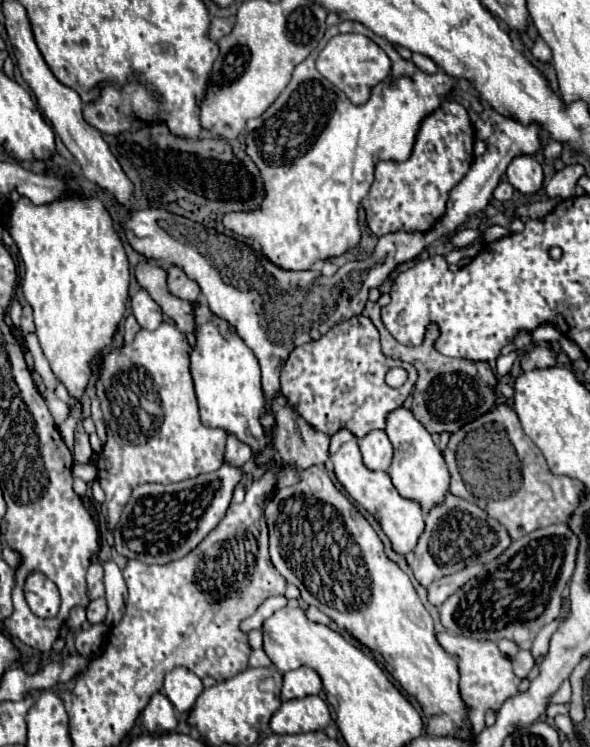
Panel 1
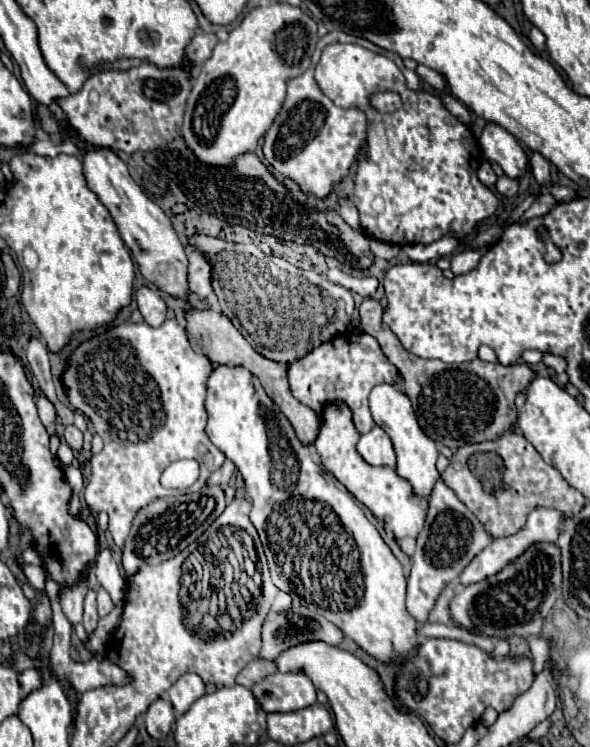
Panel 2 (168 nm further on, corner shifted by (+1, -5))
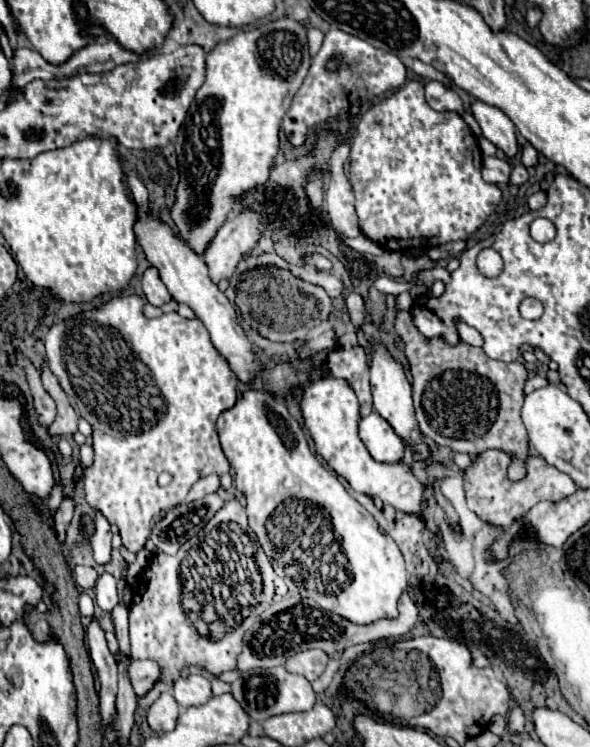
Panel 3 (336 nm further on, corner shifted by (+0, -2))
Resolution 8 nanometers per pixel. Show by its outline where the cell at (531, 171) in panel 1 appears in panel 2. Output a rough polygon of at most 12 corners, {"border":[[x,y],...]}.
{"border":[[487,123],[479,137],[483,157],[519,179],[527,157],[503,127]]}

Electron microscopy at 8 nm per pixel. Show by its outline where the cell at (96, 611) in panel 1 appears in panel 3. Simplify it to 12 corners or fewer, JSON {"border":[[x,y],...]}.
{"border":[[102,574],[94,586],[96,604],[110,612],[118,604],[112,574]]}

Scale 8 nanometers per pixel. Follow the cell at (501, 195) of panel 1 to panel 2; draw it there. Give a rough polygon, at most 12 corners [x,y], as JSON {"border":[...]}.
{"border":[[503,175],[497,179],[495,187],[501,195],[513,197],[519,183]]}

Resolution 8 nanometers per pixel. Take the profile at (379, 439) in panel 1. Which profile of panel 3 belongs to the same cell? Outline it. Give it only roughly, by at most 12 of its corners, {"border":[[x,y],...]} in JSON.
{"border":[[376,412],[360,438],[376,462],[398,462],[402,440]]}

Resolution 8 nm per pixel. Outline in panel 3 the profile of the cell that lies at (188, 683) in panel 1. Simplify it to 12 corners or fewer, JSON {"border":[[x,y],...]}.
{"border":[[190,674],[174,684],[180,706],[200,706],[212,696],[210,680]]}

